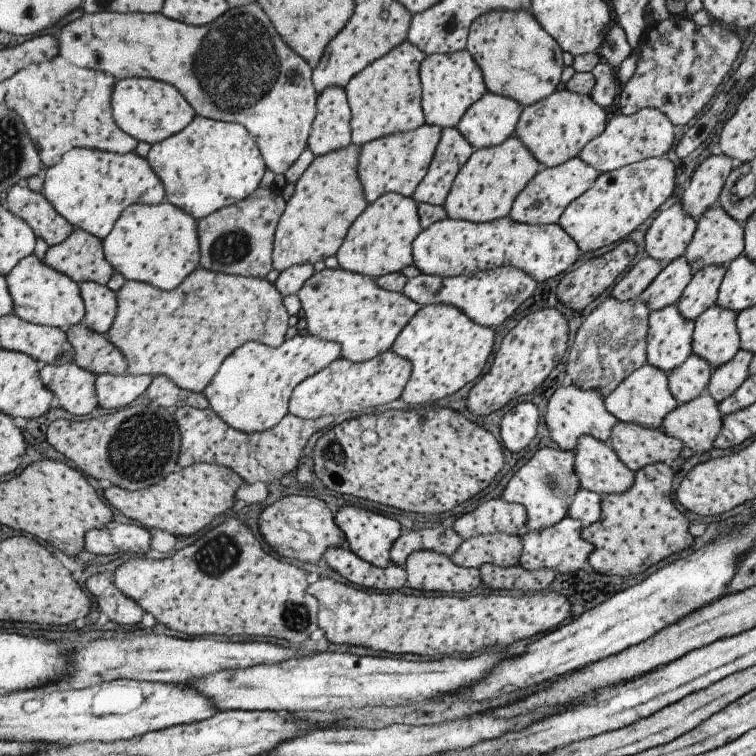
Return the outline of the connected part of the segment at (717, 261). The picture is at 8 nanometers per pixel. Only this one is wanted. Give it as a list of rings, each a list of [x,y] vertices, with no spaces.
[[[716,204],[708,208],[708,210],[705,210],[704,214],[700,217],[700,220],[697,222],[694,236],[688,243],[683,256],[689,262],[691,272],[694,274],[710,265],[726,267],[735,258],[742,255],[744,249],[743,225],[735,221],[720,204]]]

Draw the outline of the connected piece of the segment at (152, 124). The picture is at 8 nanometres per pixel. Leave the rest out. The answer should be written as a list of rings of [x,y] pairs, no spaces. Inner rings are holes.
[[[128,77],[116,82],[112,94],[112,108],[116,124],[137,141],[154,145],[184,130],[194,117],[195,110],[184,95],[172,84],[148,77]]]

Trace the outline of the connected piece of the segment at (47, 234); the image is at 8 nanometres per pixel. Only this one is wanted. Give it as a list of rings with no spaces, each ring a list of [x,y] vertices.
[[[14,185],[7,194],[7,209],[26,221],[37,238],[43,238],[49,247],[60,244],[72,234],[72,224],[58,214],[42,192]]]

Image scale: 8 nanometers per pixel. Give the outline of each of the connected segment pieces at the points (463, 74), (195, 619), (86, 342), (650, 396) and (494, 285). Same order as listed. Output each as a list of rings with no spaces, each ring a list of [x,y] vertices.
[[[466,50],[456,53],[434,53],[427,55],[419,68],[421,80],[421,105],[425,123],[444,127],[456,127],[469,106],[487,92],[482,71]]]
[[[227,519],[218,527],[211,529],[202,538],[198,539],[193,545],[186,546],[181,550],[174,552],[170,558],[162,560],[148,558],[129,558],[114,572],[114,584],[118,590],[121,590],[128,598],[135,600],[144,612],[150,612],[155,620],[160,624],[164,624],[166,628],[182,632],[188,636],[234,636],[234,634],[248,634],[248,636],[272,636],[278,640],[288,640],[292,644],[302,644],[304,640],[319,628],[317,619],[317,600],[307,593],[306,581],[307,572],[297,568],[293,564],[276,560],[268,555],[268,552],[260,545],[260,540],[252,534],[252,531],[239,522],[238,519]]]
[[[83,322],[71,326],[66,334],[74,347],[74,362],[78,366],[92,371],[95,375],[125,373],[127,358],[105,335],[89,329]]]
[[[648,362],[625,378],[605,397],[606,410],[619,421],[656,430],[662,429],[664,417],[679,405],[670,392],[667,373]]]
[[[504,265],[487,271],[477,271],[473,275],[458,275],[455,277],[432,276],[419,273],[416,277],[407,279],[403,293],[416,302],[417,305],[426,306],[444,303],[458,307],[468,318],[483,327],[496,328],[506,318],[514,314],[514,310],[524,304],[537,282],[521,270],[511,265]]]

